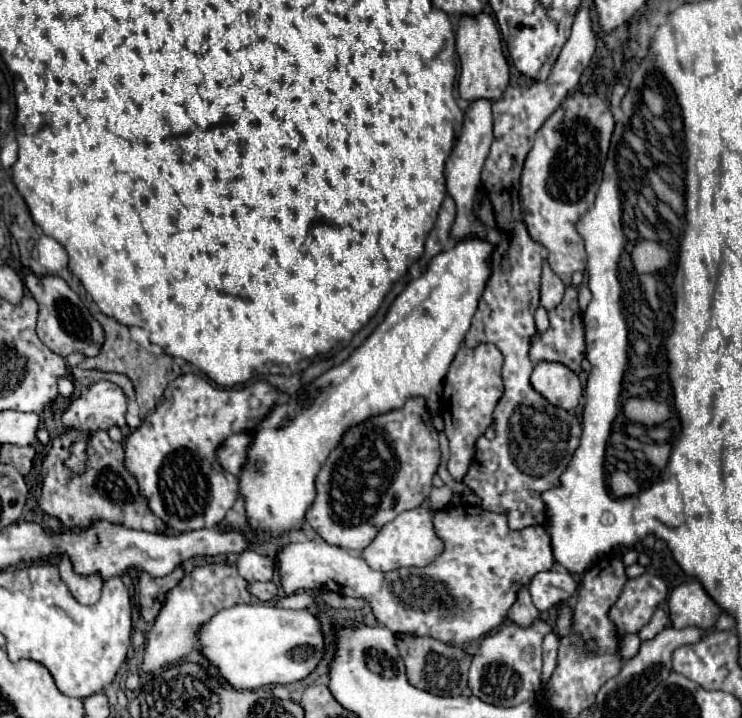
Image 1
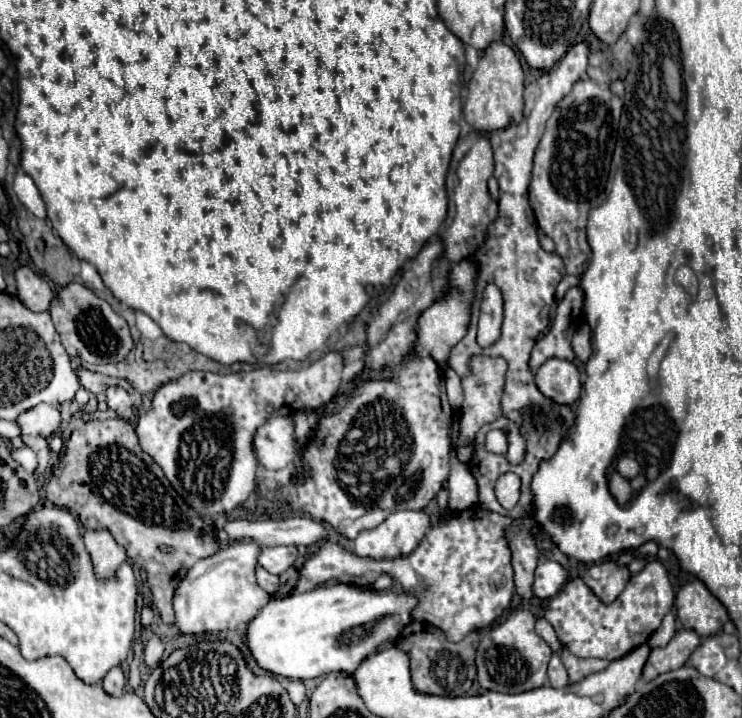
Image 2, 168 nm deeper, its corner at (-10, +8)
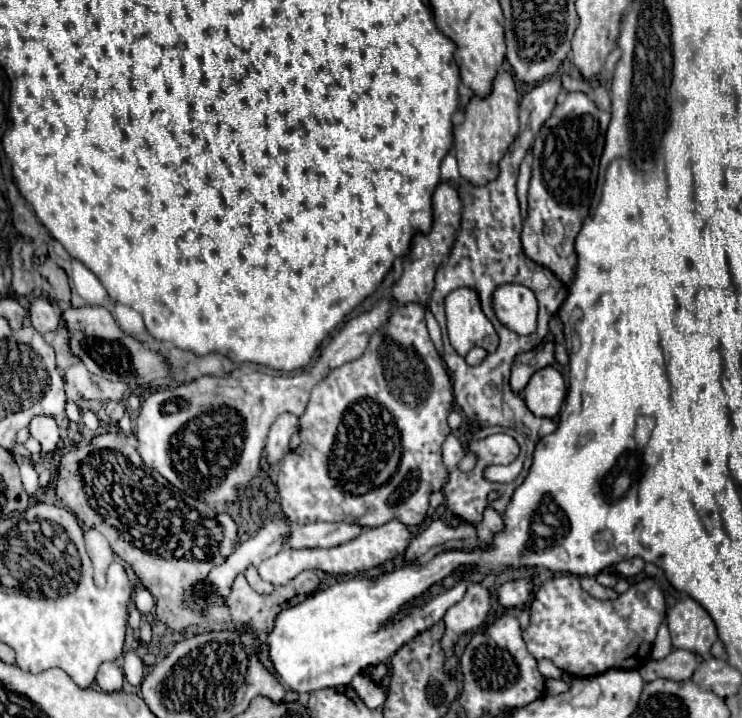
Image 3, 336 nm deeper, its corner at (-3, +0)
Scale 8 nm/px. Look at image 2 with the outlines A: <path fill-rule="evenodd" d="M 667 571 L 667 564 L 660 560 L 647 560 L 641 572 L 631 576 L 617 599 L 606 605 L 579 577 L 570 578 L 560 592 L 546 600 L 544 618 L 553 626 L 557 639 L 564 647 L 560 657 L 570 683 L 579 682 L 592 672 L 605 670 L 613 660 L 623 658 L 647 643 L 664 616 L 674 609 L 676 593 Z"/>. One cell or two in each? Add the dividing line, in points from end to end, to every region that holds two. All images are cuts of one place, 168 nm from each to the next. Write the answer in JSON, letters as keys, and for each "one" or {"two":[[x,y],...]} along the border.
{"A":{"two":[[564,648],[579,657],[600,658],[606,659],[609,662]]}}

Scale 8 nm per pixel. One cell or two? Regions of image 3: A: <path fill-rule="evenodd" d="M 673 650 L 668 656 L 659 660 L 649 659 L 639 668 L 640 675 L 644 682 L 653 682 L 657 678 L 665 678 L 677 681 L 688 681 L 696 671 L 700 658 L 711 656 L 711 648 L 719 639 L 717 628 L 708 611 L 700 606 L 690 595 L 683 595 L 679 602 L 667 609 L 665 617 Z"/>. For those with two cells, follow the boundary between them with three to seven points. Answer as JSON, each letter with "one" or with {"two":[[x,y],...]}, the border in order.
{"A":{"two":[[673,649],[687,649],[699,658]]}}

